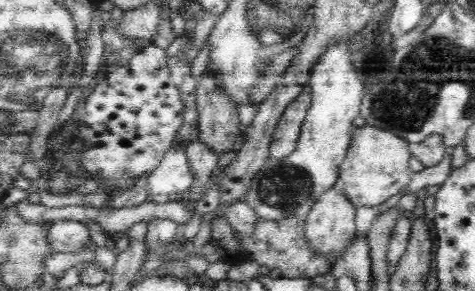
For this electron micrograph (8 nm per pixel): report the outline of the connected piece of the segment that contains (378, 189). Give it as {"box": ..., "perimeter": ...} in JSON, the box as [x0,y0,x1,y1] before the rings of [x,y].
{"box":[339,125,415,209],"perimeter":[[[369,125],[355,128],[352,136],[352,146],[339,168],[339,178],[345,195],[356,209],[380,205],[410,184],[415,173],[409,168],[411,152],[406,140]]]}

